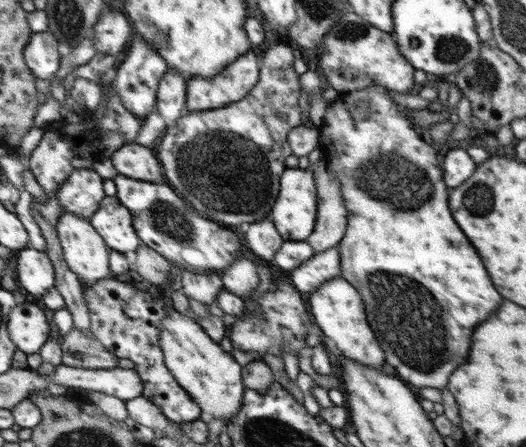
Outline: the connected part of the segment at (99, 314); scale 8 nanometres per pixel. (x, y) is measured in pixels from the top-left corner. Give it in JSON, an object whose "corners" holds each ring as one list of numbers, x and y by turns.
{"corners":[[114,276,108,279,97,281,87,291,84,291,84,296,89,306,90,316,92,320,92,332,105,344,105,348,111,354,117,354,119,358,128,358,134,363,134,369,137,374,142,378,145,384,143,396,147,400,151,400,156,404,166,417,169,417,175,423,193,422,201,418,202,407,195,398,177,382,173,373,166,365,165,353,163,352,160,342,161,338,161,322,171,314,170,303,164,302,159,296,149,294,149,290,139,290,129,283,120,282]]}

